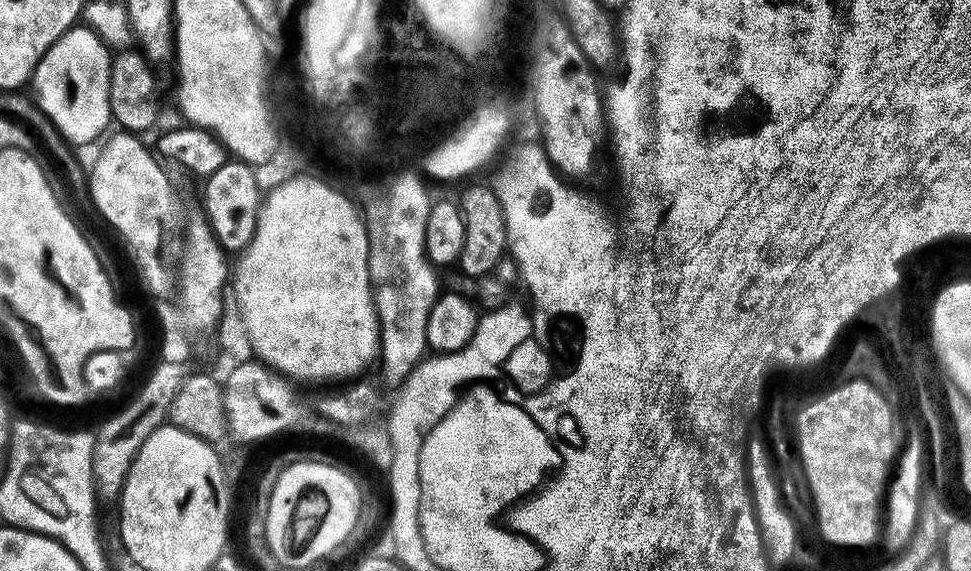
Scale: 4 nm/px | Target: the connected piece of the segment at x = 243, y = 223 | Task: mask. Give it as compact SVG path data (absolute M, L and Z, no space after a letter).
M241 160L225 161L222 167L207 175L204 190L205 217L221 248L230 254L244 251L253 238L262 203L257 171Z

